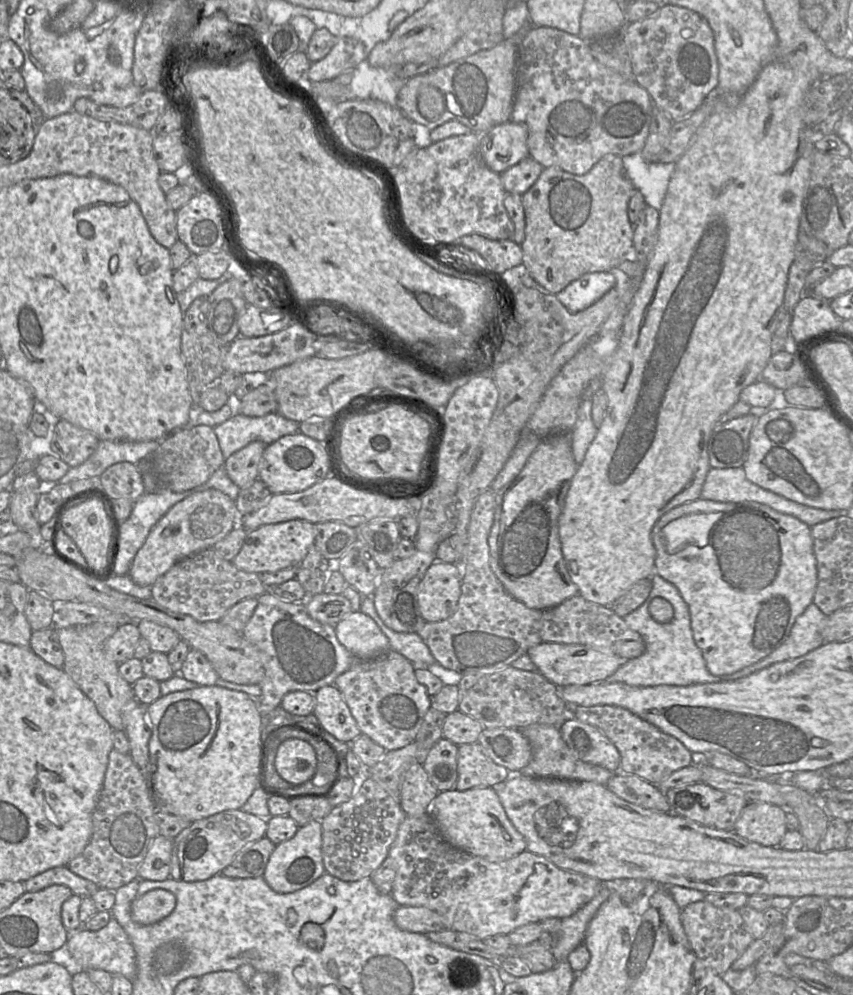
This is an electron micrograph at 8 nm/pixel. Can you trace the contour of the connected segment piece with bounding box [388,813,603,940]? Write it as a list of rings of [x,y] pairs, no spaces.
[[[429,813],[405,817],[390,847],[388,859],[391,859],[396,871],[390,894],[399,906],[429,908],[442,917],[447,928],[445,930],[466,932],[482,940],[497,934],[509,934],[529,923],[569,917],[593,899],[603,886],[596,878],[561,869],[544,856],[528,850],[509,860],[491,862],[456,849],[440,835]]]

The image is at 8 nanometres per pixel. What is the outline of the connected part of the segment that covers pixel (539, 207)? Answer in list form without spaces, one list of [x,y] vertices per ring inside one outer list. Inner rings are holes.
[[[608,154],[584,175],[575,175],[559,167],[543,169],[534,185],[522,195],[525,213],[525,239],[521,244],[522,265],[529,275],[552,294],[562,291],[586,273],[614,270],[632,255],[634,225],[629,221],[628,204],[635,191],[626,178],[622,157]]]

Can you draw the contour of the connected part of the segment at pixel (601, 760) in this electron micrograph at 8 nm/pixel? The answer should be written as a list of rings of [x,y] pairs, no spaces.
[[[572,719],[564,722],[560,731],[564,742],[579,760],[621,773],[619,751],[600,729]]]

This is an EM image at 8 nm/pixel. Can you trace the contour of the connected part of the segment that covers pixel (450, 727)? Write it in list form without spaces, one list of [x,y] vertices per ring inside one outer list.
[[[459,710],[448,714],[443,724],[443,737],[461,746],[478,742],[484,727],[474,718]]]

